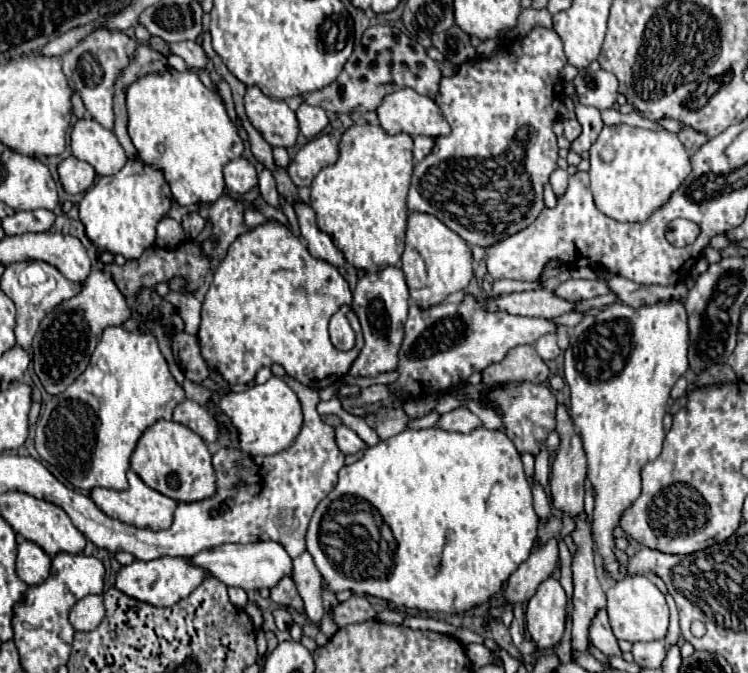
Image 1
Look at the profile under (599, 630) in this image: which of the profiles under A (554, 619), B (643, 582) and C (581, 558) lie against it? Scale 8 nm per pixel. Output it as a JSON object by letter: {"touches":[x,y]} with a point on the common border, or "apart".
{"A":"apart","B":{"touches":[610,627]},"C":{"touches":[590,623]}}

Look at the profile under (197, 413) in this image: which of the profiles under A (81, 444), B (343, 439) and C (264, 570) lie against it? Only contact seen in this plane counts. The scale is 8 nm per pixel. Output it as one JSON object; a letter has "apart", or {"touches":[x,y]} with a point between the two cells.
{"A":{"touches":[175,407]},"B":"apart","C":"apart"}

